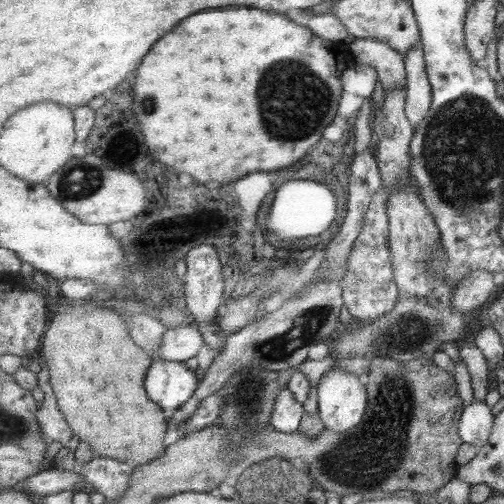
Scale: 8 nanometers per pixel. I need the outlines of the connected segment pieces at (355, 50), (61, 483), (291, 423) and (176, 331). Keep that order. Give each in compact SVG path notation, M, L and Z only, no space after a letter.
M356 39L350 41L350 52L356 64L370 64L377 69L385 96L396 86L405 86L408 77L405 57L390 44L375 39Z
M77 467L72 471L49 468L27 480L23 480L17 487L46 497L47 495L59 494L64 490L78 490L81 487L86 487L86 483L84 476L77 472Z
M287 383L279 391L270 422L278 431L290 433L299 428L305 413L304 404L295 398Z
M194 324L173 327L163 336L158 360L184 363L189 358L196 357L203 344L206 344L204 336Z

